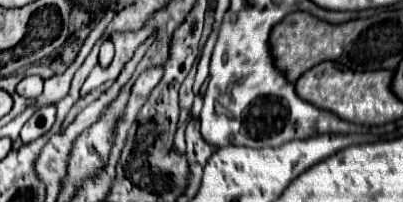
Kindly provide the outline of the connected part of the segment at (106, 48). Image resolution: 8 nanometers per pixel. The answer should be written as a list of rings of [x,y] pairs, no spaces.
[[[105,40],[101,44],[101,54],[99,54],[101,68],[107,68],[111,64],[111,60],[113,60],[113,44],[111,44],[111,40]]]

